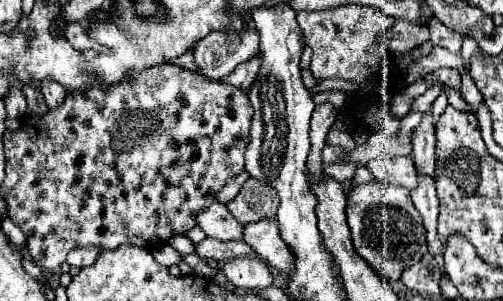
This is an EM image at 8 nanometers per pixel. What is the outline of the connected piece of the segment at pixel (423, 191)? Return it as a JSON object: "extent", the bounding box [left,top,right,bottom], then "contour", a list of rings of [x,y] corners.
{"extent":[411,171,443,271],"contour":[[[417,171],[417,187],[411,191],[413,205],[421,213],[427,229],[427,243],[429,243],[429,253],[437,259],[441,271],[443,271],[443,247],[437,239],[437,215],[439,215],[439,199],[435,195],[435,181],[425,179],[421,171]]]}

